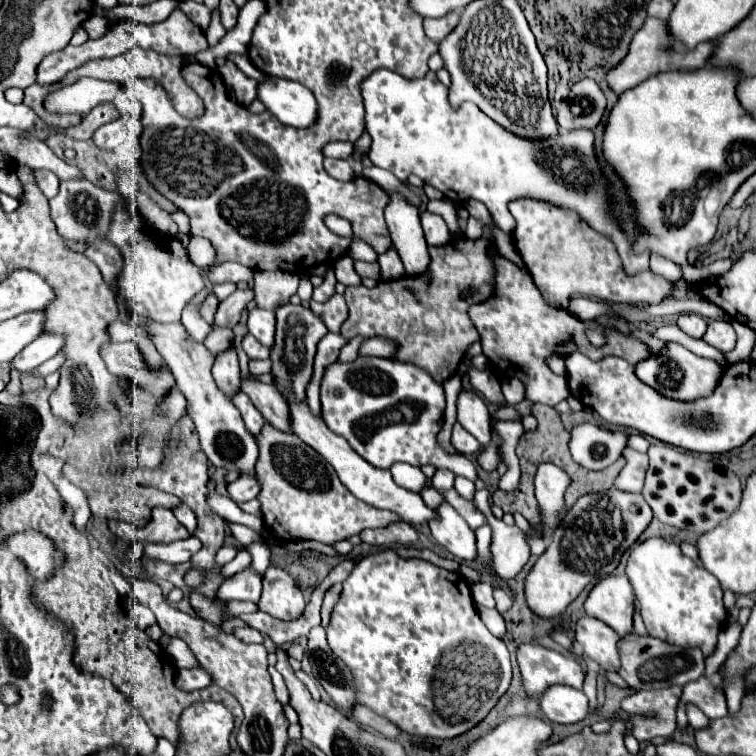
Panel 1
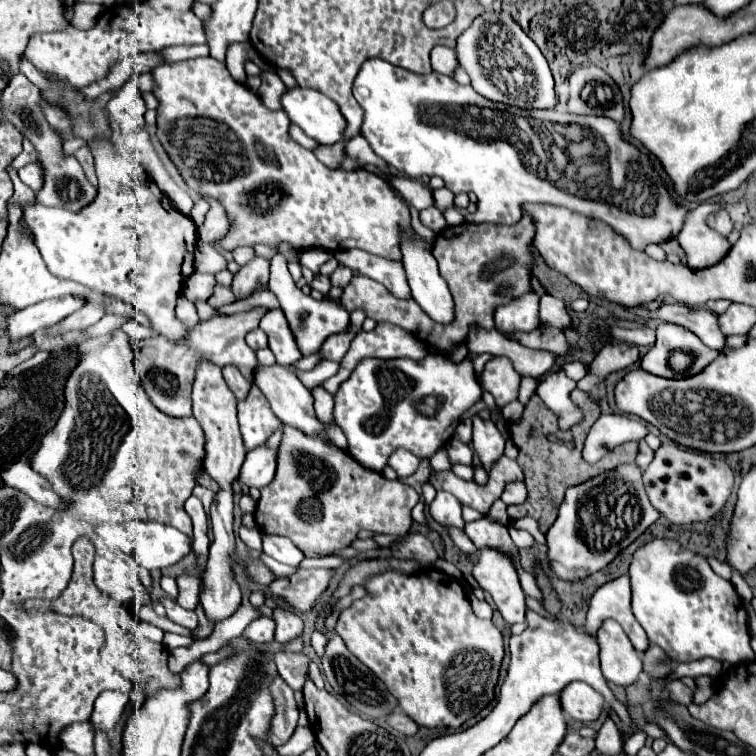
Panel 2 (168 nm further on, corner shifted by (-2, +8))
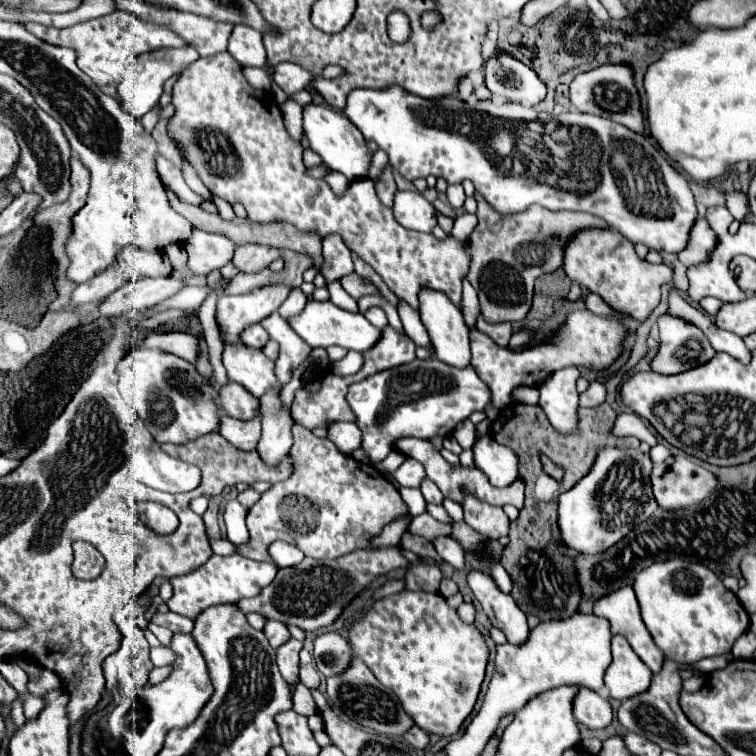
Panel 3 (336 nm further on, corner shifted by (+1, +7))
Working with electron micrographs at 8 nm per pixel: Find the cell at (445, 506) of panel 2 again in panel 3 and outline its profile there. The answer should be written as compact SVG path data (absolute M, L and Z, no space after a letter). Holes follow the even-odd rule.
M428 479L422 481L420 491L422 491L422 495L424 495L424 499L426 499L428 503L434 503L434 505L442 505L442 503L444 503L444 495L442 495L440 489L438 489L432 481L428 481Z

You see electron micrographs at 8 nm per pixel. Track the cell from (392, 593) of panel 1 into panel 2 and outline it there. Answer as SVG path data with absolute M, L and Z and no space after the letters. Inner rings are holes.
M385 572L385 574L379 574L379 576L373 576L367 580L365 588L369 590L369 594L361 600L355 600L349 608L345 608L341 614L339 614L339 620L337 620L337 634L345 640L345 646L379 678L387 684L387 690L399 700L399 708L401 712L405 712L407 716L411 716L419 726L425 726L425 728L459 728L461 724L465 724L469 718L473 718L475 714L479 714L487 704L489 700L493 698L493 688L497 684L497 678L499 678L499 666L501 666L501 660L503 660L503 638L501 638L501 632L493 626L491 620L481 620L473 614L471 610L471 604L463 592L463 588L455 582L455 580L435 580L431 574L423 572L423 574L417 574L417 576L407 576L407 574L399 574L399 572Z

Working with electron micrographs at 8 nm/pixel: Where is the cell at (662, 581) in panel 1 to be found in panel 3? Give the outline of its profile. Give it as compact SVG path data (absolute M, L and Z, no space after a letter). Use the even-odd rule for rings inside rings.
M666 559L654 561L636 575L634 593L642 621L662 653L676 663L726 655L732 651L734 641L748 631L748 613L710 567L702 567L702 571L698 571L698 563L692 563L692 569L686 567L686 561Z

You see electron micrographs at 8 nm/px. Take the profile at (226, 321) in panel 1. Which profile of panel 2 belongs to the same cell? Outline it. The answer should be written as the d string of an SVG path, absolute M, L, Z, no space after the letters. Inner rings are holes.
M255 256L235 274L233 292L241 298L249 296L257 286L265 286L267 280L269 280L269 260L263 256Z

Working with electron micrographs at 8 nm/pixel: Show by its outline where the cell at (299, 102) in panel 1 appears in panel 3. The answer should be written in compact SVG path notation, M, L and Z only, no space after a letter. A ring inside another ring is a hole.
M308 103L302 109L302 121L304 121L304 135L310 147L322 157L322 161L330 169L344 173L350 181L366 177L368 163L370 163L368 147L366 147L364 137L360 137L360 131L356 129L356 125L352 125L352 121L348 121L346 115L330 109L328 105Z

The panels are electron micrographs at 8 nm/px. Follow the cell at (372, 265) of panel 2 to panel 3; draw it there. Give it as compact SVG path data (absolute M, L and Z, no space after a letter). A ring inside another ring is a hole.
M398 301L398 313L400 313L400 321L404 325L406 335L416 343L416 345L430 345L430 337L426 333L426 327L420 321L420 315L416 309L412 309L406 301Z

